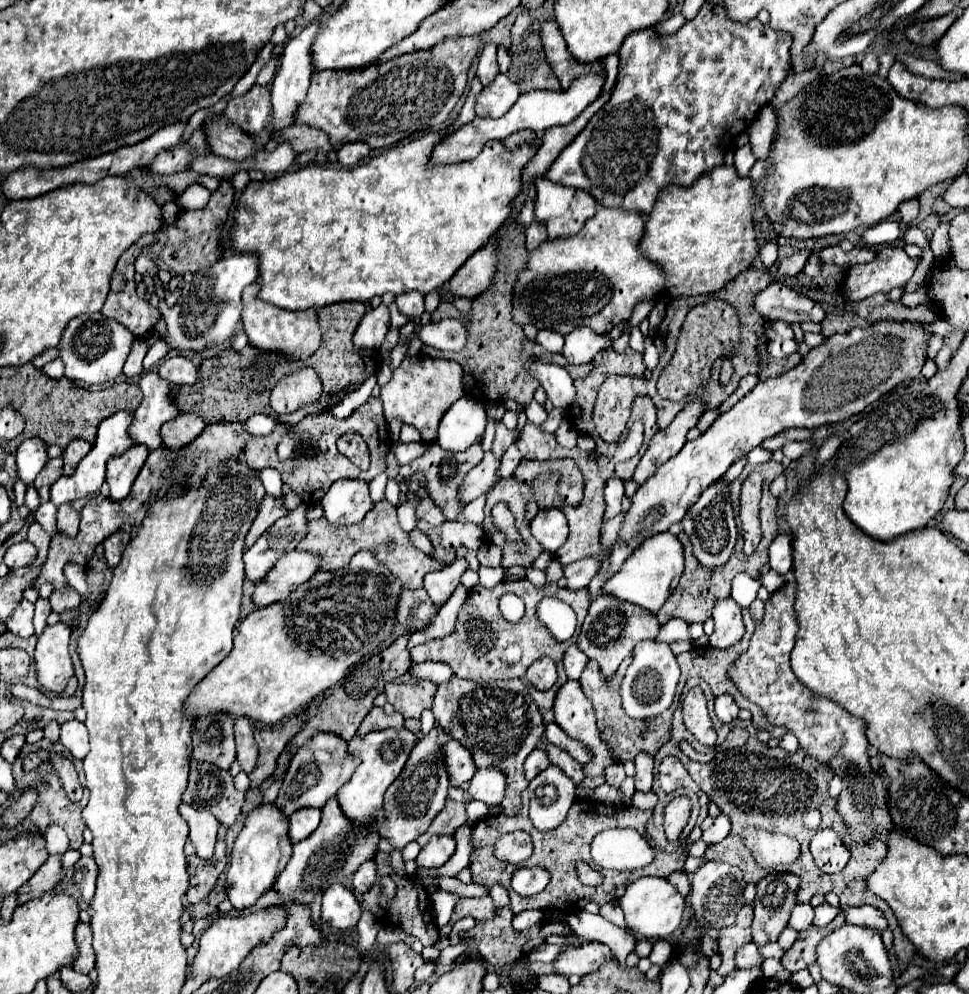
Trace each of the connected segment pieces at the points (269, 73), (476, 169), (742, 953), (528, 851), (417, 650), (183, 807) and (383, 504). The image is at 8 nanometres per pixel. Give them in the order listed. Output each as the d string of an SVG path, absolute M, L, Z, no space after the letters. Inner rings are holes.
M280 45L280 47L274 47L272 59L262 68L258 74L256 84L264 86L271 83L276 73L276 57L278 54L280 54L280 51L282 51L282 47L284 47L284 45Z
M475 76L471 83L470 95L458 115L458 119L450 121L446 129L438 131L438 133L428 133L414 138L404 145L396 145L376 157L372 157L368 163L354 167L354 169L324 169L324 167L304 167L300 171L292 171L292 173L282 173L276 181L262 181L262 183L250 183L242 197L240 197L240 205L238 205L238 213L236 213L236 225L234 225L234 241L232 241L232 249L240 251L240 253L260 253L260 283L262 289L258 293L260 299L278 305L282 309L292 309L292 311L302 311L302 309L322 309L334 303L342 303L342 301L370 301L374 295L382 295L386 291L392 291L394 295L406 293L406 291L420 291L422 295L428 295L430 291L442 287L464 263L466 259L476 253L478 249L482 249L494 235L496 231L506 223L506 219L512 213L512 203L516 199L516 195L520 195L522 191L522 169L530 163L530 157L536 155L538 145L530 145L524 143L522 147L516 149L506 149L499 141L489 141L482 149L482 153L476 159L470 161L460 161L460 163L452 163L452 165L428 165L432 149L438 141L442 141L450 131L456 131L458 127L470 123L474 119L474 105L476 105L476 97L483 89L479 79Z
M748 943L748 945L744 945L736 951L734 961L736 961L738 969L748 969L748 967L754 967L754 965L762 965L764 959L758 953L758 947L754 943Z
M512 831L494 843L494 855L502 861L522 865L532 855L532 843L530 835L526 831Z
M518 579L518 581L502 581L492 589L486 589L482 585L476 585L474 589L470 589L462 609L458 611L458 621L454 627L454 633L444 637L444 639L434 639L434 641L426 641L422 645L416 645L412 649L412 659L416 663L424 663L424 661L442 661L448 663L454 669L456 677L462 679L512 679L512 677L524 677L528 667L540 659L540 657L552 657L556 661L558 667L558 685L546 689L546 691L538 691L532 685L528 687L528 691L532 693L534 703L540 709L552 709L554 703L554 695L558 691L558 687L562 687L562 679L568 679L562 667L562 657L564 651L576 643L578 637L578 629L576 633L560 643L556 641L550 631L546 629L546 625L538 619L536 615L536 605L544 599L544 597L558 597L564 603L568 603L576 615L578 615L578 627L584 621L588 607L592 603L588 589L578 589L578 591L570 591L570 589L556 589L556 583L548 583L544 587L534 587L528 579ZM504 593L516 593L524 597L526 603L526 615L524 619L520 619L518 623L510 623L502 617L502 613L498 611L498 599Z
M180 803L180 815L190 825L188 839L192 841L196 855L210 859L214 855L214 843L220 823L214 819L214 815L210 815L210 811L198 811L186 803Z
M386 499L378 501L374 505L374 509L366 515L366 519L358 525L334 527L322 517L318 521L310 521L308 529L310 529L310 533L298 543L298 551L312 551L312 553L320 555L320 571L336 571L336 569L346 567L350 563L350 559L362 549L372 551L380 563L386 563L390 573L398 575L402 587L406 587L406 589L420 589L422 577L426 573L442 569L442 565L438 561L434 561L430 555L422 553L420 549L416 549L412 545L410 535L404 533L398 523L396 509Z

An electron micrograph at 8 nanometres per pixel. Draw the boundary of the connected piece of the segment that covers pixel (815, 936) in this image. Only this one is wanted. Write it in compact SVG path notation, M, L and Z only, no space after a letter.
M840 913L828 927L814 927L814 925L810 925L806 931L802 931L798 935L798 939L794 941L794 945L784 953L782 965L790 973L796 973L796 971L806 969L808 965L812 965L816 961L816 945L820 943L820 939L826 937L836 927L844 925L844 921L846 921L844 913Z

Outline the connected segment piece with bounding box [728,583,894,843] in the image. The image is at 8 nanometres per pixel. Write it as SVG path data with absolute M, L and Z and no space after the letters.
M784 583L776 593L770 595L766 601L764 619L756 625L750 647L730 667L728 675L738 691L762 709L770 725L786 727L798 737L800 747L806 751L806 755L830 767L834 775L848 779L846 789L838 795L836 811L840 813L844 827L852 833L852 841L868 843L874 837L884 839L894 829L894 823L886 803L888 789L884 785L884 777L878 775L870 765L866 721L852 717L846 709L832 703L830 699L812 693L792 673L788 651L792 651L794 631L798 631L794 619L794 595L796 583Z

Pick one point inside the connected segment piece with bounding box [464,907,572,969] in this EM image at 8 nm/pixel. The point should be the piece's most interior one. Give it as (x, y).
(499, 945)

